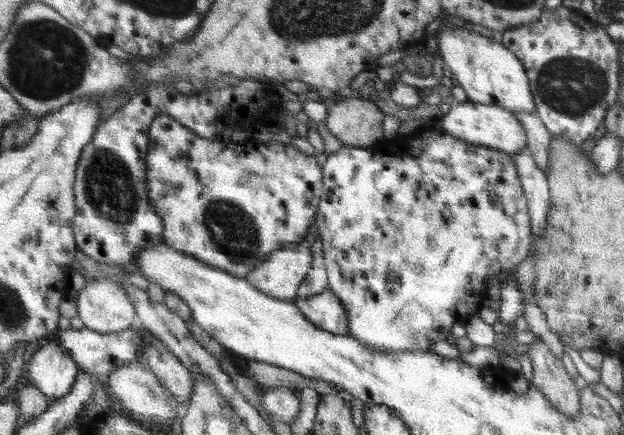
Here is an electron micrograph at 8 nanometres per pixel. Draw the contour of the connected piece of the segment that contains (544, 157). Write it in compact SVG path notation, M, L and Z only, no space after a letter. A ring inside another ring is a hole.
M514 111L514 114L519 116L520 123L523 124L524 128L527 128L529 143L527 150L534 156L540 169L544 172L550 170L548 169L548 158L550 158L552 136L543 124L543 120L540 119L539 113Z

